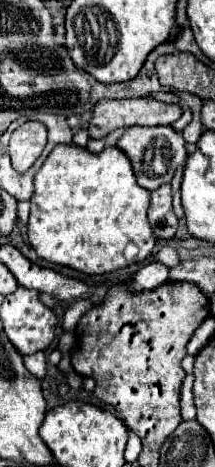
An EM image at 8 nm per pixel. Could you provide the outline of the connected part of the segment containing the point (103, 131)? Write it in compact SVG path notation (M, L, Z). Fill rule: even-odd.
M153 97L135 99L101 99L89 121L89 137L103 139L113 129L131 125L171 125L181 117L181 107L173 103L161 103Z

